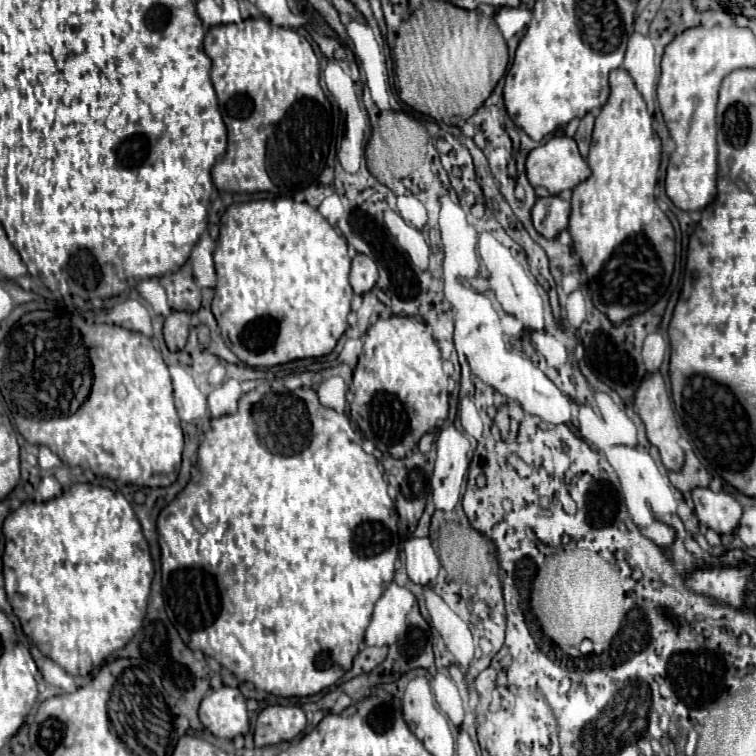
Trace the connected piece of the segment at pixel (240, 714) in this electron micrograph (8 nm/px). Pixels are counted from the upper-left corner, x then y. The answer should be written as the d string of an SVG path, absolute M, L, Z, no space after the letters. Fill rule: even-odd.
M220 687L210 691L200 703L200 721L216 737L234 739L250 729L246 699L238 689Z

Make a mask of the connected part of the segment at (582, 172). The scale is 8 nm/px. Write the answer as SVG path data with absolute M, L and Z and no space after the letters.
M554 135L544 145L536 147L528 153L526 175L528 175L528 181L532 187L544 187L544 189L548 189L550 195L558 195L564 189L572 189L578 183L582 183L584 179L588 179L590 169L588 169L588 163L582 159L582 155L578 153L578 145L572 137Z

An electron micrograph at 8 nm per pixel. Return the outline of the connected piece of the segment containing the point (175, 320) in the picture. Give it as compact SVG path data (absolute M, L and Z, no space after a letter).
M172 311L164 321L164 341L170 351L184 349L188 341L190 315L186 311Z

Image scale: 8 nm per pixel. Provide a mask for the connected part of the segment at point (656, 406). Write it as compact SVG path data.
M648 373L642 379L642 385L638 385L636 395L634 395L634 409L636 409L636 413L640 415L640 419L646 425L648 441L654 447L658 447L664 467L670 469L670 471L678 471L682 467L682 463L684 463L684 451L678 445L680 433L678 433L674 411L672 411L672 401L668 397L668 391L666 391L666 385L664 385L664 379L662 379L660 373Z

